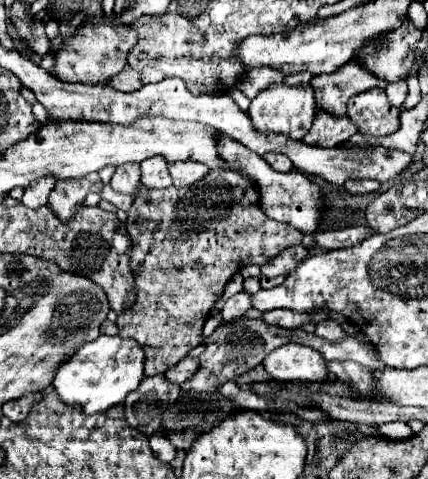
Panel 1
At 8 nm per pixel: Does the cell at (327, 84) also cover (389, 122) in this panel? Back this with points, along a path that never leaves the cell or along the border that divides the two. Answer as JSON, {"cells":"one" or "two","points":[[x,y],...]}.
{"cells":"two","points":[[346,114],[348,100],[353,95],[358,95],[359,93],[364,93],[365,91],[370,91],[371,89],[376,88],[385,90]]}

